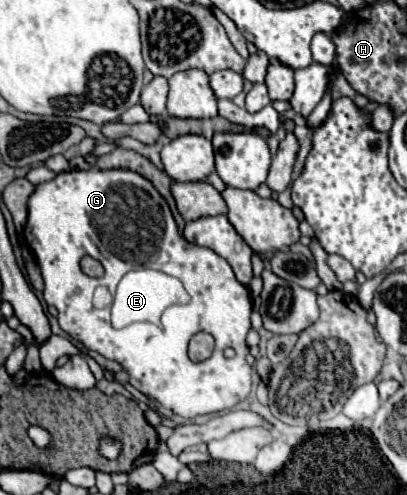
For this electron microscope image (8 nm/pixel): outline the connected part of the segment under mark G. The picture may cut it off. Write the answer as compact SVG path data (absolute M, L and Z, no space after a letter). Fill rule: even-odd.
M100 168L86 170L86 172L70 170L64 174L58 174L54 180L38 184L34 194L30 196L28 224L24 228L24 238L44 278L44 300L46 304L58 310L60 328L72 340L78 340L86 350L94 350L108 360L116 360L128 372L130 384L136 390L140 390L148 398L154 398L160 406L172 410L184 420L190 420L202 414L230 410L238 402L248 398L250 386L252 386L252 368L244 356L248 354L246 334L250 330L250 312L252 312L250 292L244 284L236 280L230 264L222 256L218 256L210 248L190 244L178 232L178 226L170 214L166 200L158 194L158 190L146 178L142 178L140 174L132 170L100 170ZM86 254L100 260L100 264L104 266L102 278L90 278L82 272L80 260ZM140 268L152 268L152 270L158 270L158 272L164 272L168 276L176 276L182 280L192 300L190 304L180 306L180 328L162 328L148 322L140 322L140 324L132 324L132 326L116 330L110 324L110 308L96 310L92 306L92 294L96 286L108 286L108 290L114 292L120 278L126 272L140 270ZM198 332L212 334L216 340L216 348L210 360L194 364L188 358L188 342ZM226 348L234 349L235 356L227 358L224 354Z

